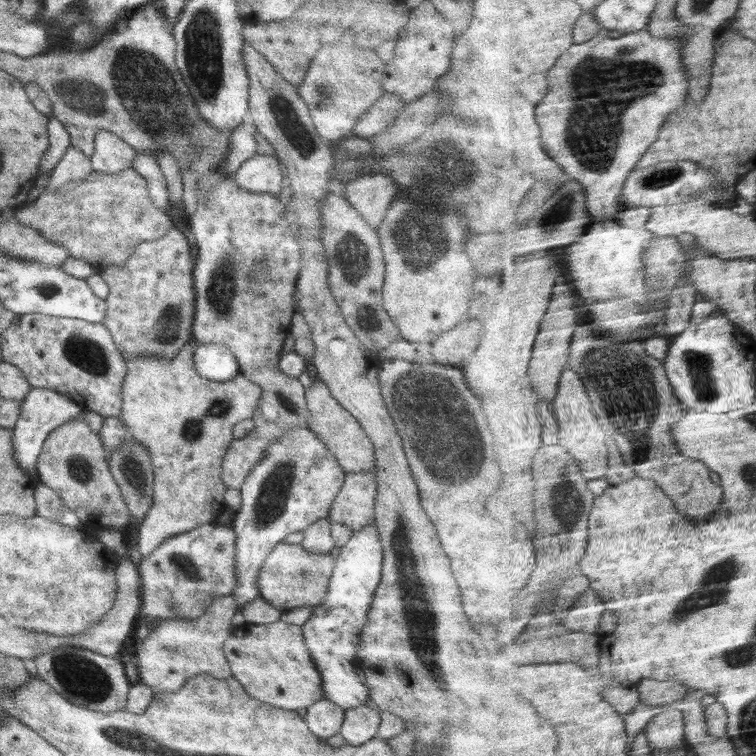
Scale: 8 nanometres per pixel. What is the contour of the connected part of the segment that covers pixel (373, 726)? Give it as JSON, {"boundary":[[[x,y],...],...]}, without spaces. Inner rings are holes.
{"boundary":[[[371,704],[348,708],[338,737],[343,736],[348,744],[358,746],[376,738],[380,723],[379,710]]]}

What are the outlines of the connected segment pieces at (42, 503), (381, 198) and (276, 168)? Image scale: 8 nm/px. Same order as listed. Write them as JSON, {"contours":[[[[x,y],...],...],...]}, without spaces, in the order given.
{"contours":[[[[36,480],[34,496],[37,515],[72,528],[84,529],[76,514],[64,506],[63,500],[50,487]]],[[[362,174],[346,185],[345,199],[352,204],[360,216],[377,229],[384,220],[390,202],[396,196],[396,183],[386,174]]],[[[259,152],[245,160],[232,177],[244,190],[279,195],[282,190],[282,172],[281,162],[276,156]]]]}

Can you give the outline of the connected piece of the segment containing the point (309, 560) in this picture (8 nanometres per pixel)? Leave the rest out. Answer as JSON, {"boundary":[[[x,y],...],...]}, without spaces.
{"boundary":[[[279,542],[266,557],[264,566],[257,576],[260,596],[282,613],[297,606],[315,607],[326,596],[334,565],[335,558],[329,553],[311,553],[301,544]]]}

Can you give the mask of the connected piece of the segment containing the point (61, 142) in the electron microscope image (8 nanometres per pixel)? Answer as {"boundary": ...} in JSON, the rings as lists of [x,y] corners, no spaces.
{"boundary":[[[52,116],[47,124],[49,145],[39,162],[40,175],[53,171],[55,166],[63,159],[64,153],[71,145],[69,132],[64,125]]]}

